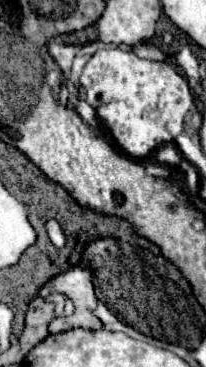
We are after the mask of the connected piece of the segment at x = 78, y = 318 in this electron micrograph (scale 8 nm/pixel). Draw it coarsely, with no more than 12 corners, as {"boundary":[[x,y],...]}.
{"boundary":[[75,266],[39,292],[61,292],[75,304],[71,328],[99,330],[89,268]]}

